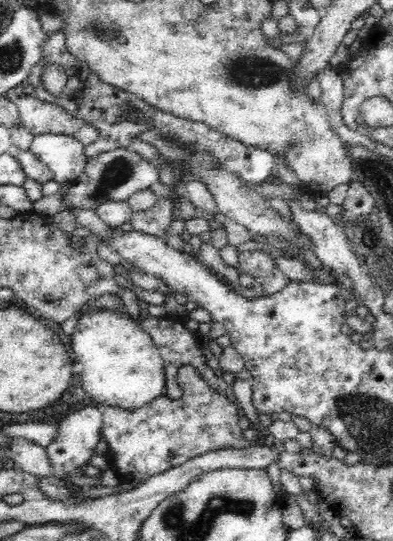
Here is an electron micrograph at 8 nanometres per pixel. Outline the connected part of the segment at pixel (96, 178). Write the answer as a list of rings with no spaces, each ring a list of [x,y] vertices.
[[[119,148],[87,159],[84,170],[72,183],[62,200],[63,209],[91,209],[101,201],[127,201],[135,193],[150,189],[159,181],[157,168],[133,149]]]

